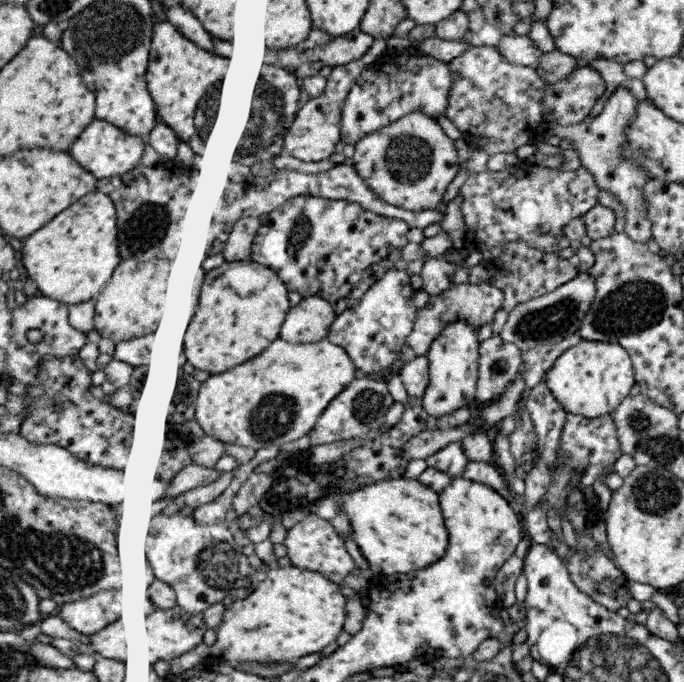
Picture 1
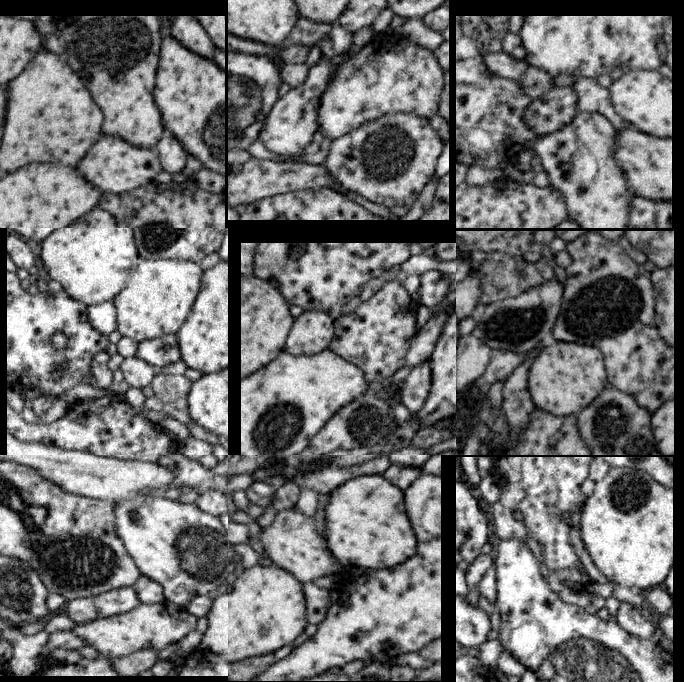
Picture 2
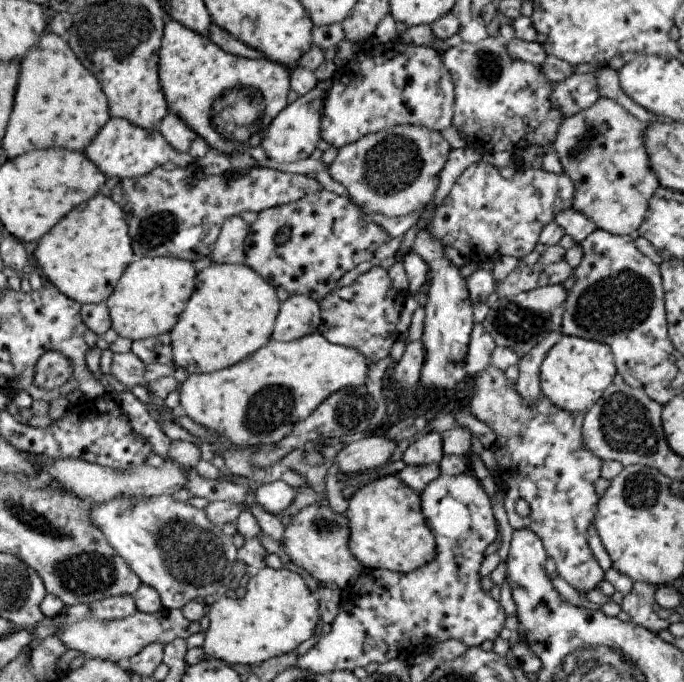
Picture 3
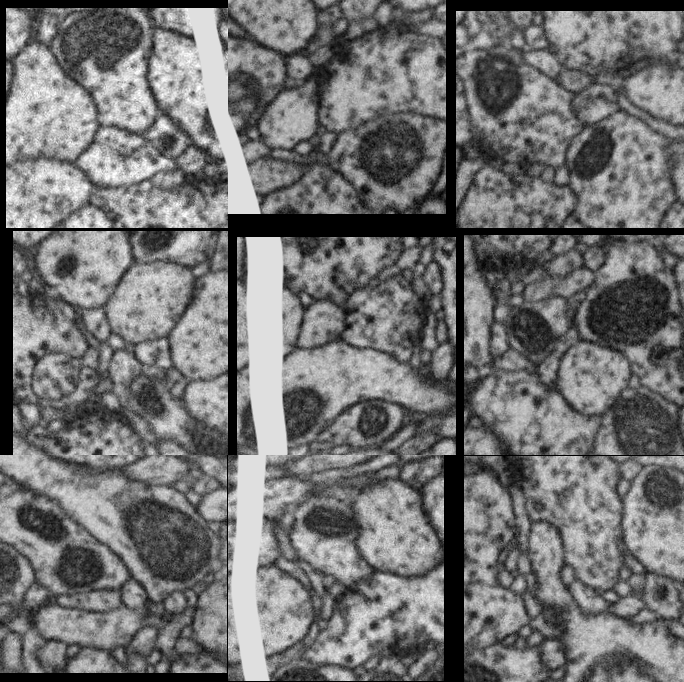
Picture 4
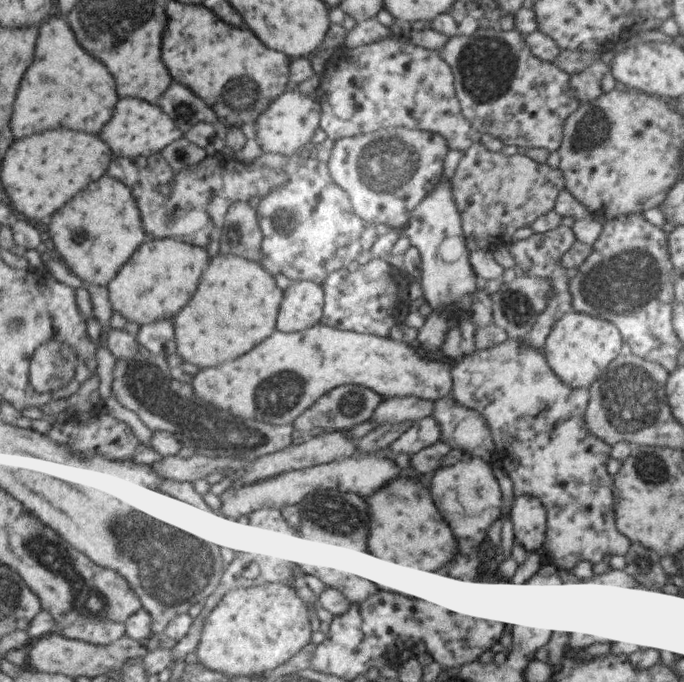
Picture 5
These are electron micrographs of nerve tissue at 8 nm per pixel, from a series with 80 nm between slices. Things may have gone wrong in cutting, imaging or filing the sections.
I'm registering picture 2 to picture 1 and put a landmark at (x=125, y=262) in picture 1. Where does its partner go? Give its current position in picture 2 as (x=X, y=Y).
(x=143, y=264)

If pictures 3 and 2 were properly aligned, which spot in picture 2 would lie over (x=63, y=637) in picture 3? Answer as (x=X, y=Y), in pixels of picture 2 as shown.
(x=62, y=631)

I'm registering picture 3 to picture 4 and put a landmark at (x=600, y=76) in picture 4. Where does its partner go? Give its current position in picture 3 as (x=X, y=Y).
(x=589, y=67)

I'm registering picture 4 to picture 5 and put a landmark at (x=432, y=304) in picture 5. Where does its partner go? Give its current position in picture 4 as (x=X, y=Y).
(x=450, y=323)

